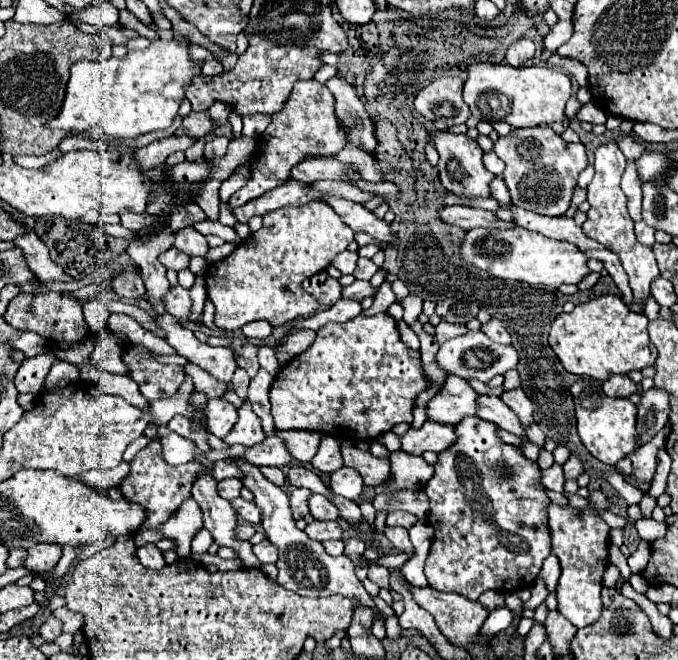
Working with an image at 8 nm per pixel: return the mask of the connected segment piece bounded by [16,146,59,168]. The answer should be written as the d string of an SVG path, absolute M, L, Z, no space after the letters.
M59 146L47 154L44 154L44 156L18 156L18 158L16 158L16 162L18 162L20 166L26 166L26 168L41 168L54 160L58 153Z

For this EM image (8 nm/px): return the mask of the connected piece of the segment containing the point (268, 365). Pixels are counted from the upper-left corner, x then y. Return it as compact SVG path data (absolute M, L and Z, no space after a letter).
M256 346L258 348L258 360L260 360L260 366L266 368L270 374L276 372L278 368L278 358L276 358L276 352L268 346Z

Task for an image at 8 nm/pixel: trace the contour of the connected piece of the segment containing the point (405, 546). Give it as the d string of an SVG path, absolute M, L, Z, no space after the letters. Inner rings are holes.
M386 526L384 534L386 534L386 538L392 542L392 546L394 546L396 550L408 554L410 558L414 556L414 546L412 546L412 542L410 542L410 538L408 538L408 530L406 530L406 528L388 528L388 526Z

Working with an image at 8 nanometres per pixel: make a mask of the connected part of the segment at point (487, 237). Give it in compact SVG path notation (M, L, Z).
M524 228L468 230L460 244L460 256L464 262L476 266L478 270L488 272L490 276L528 282L528 284L540 284L550 290L556 290L560 284L578 284L590 272L586 268L588 258L576 246L572 246L570 242L558 242L558 240L546 238L538 232L530 232Z

